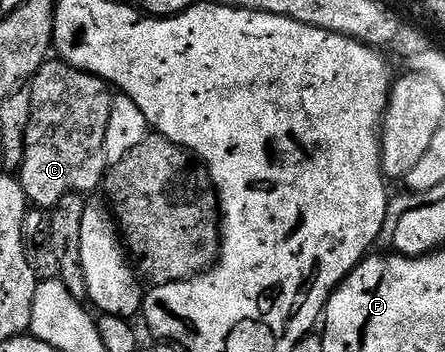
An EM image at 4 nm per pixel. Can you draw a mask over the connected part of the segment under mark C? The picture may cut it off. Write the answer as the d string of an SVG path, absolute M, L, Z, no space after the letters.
M47 60L38 68L27 86L31 92L31 124L25 133L25 152L19 181L26 199L34 207L52 208L68 194L89 196L104 183L107 167L103 140L107 140L107 124L111 121L111 104L115 97L108 82L76 70L60 60Z

